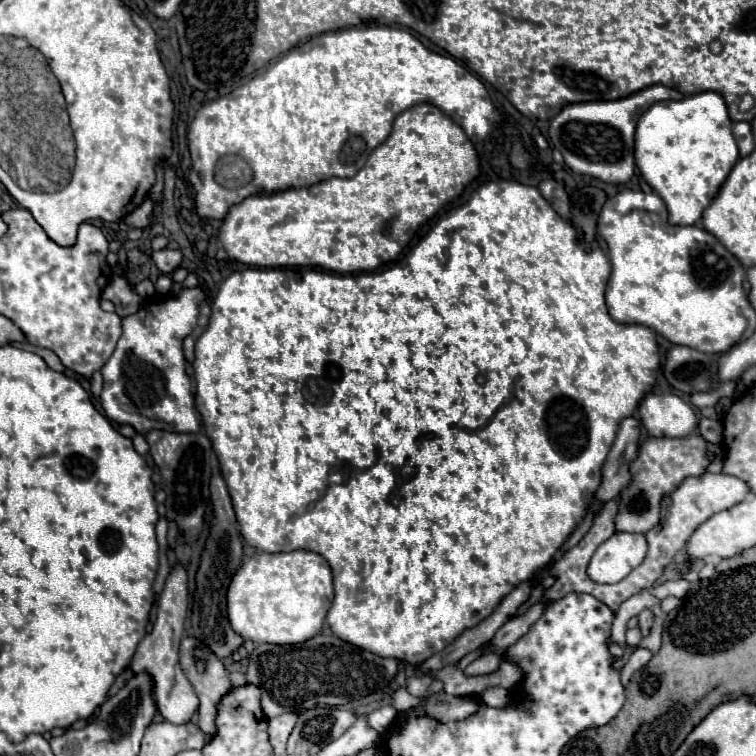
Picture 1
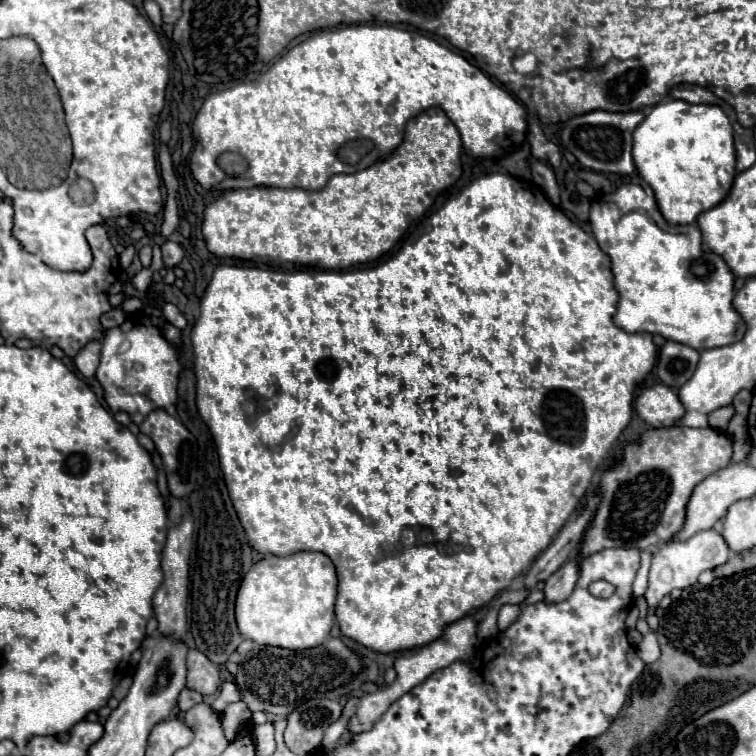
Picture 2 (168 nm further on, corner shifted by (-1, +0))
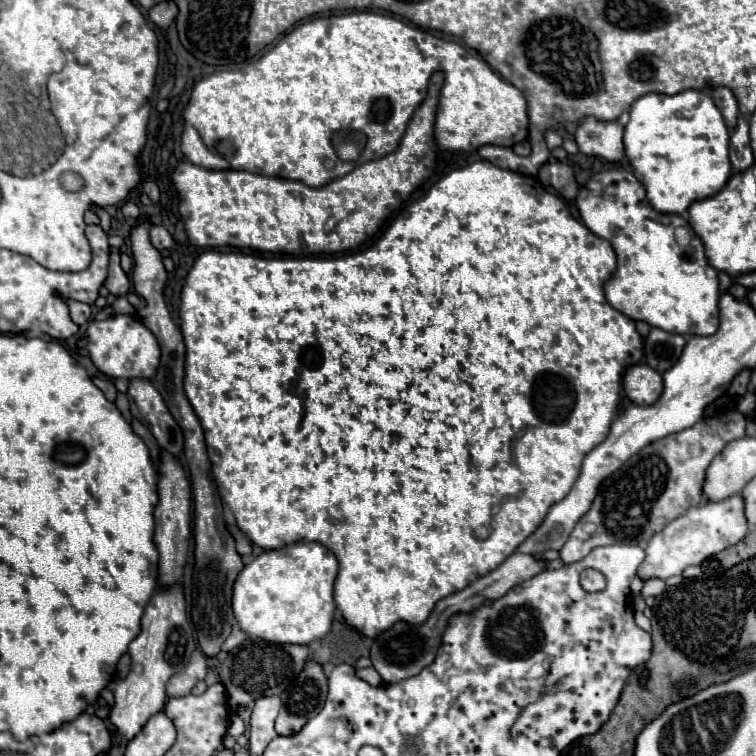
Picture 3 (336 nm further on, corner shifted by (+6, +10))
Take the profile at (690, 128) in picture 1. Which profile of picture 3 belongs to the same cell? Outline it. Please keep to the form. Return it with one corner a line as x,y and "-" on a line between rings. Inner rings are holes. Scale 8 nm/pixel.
681,91
677,95
649,93
639,97
629,111
629,123
623,133
625,155
633,168
634,175
645,185
647,199
659,213
683,213
693,201
719,193
731,177
729,163
729,131
721,111
713,99
703,91

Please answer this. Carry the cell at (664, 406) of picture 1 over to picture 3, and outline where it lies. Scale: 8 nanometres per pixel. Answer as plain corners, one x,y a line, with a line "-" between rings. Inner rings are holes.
645,363
631,365
623,377
625,395
639,405
651,405
659,399
663,389
663,379
655,369
649,369

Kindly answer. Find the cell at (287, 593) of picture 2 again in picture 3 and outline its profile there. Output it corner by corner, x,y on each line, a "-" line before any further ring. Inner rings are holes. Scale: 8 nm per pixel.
293,543
283,549
265,551
255,557
249,565
243,567
235,585
233,585
233,613
239,627
269,643
293,643
309,645
315,639
325,637
331,631
335,601
333,601
333,583
337,577
337,557
321,543

